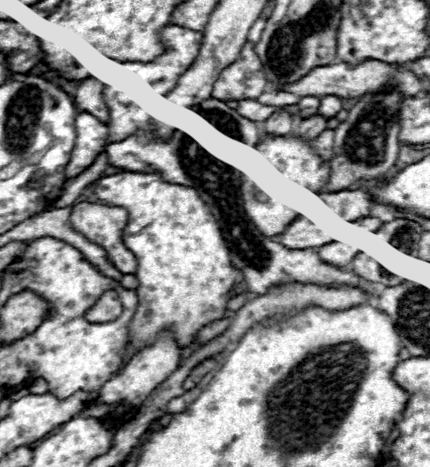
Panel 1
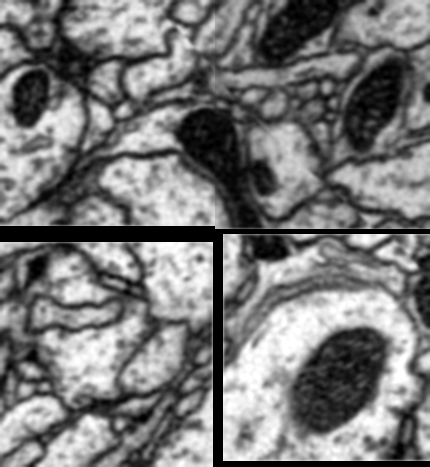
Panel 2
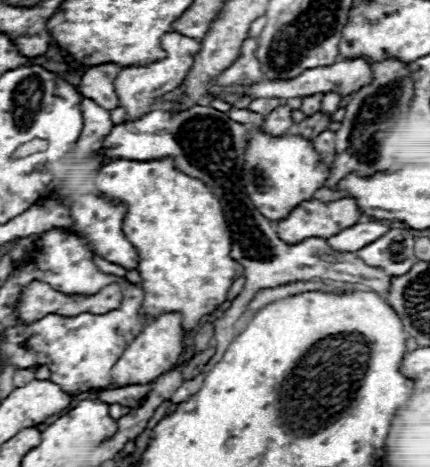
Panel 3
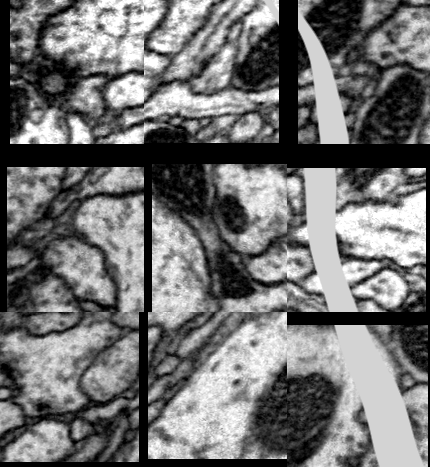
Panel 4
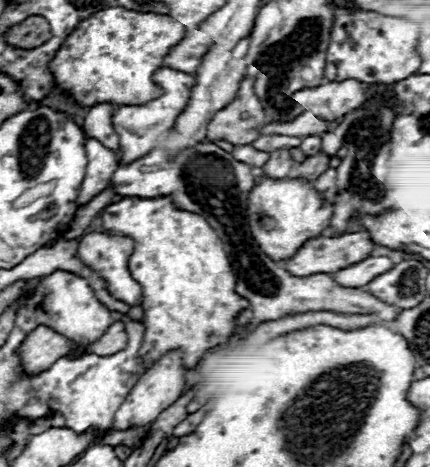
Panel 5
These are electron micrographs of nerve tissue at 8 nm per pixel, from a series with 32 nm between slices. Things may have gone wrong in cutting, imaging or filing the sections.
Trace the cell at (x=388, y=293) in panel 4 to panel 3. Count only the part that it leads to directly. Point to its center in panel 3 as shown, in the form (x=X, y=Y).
(x=395, y=253)

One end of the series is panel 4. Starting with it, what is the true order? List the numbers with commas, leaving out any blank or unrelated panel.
4, 2, 3, 5, 1

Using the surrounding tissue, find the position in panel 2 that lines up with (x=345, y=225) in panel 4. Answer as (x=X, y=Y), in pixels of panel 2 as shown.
(x=348, y=179)

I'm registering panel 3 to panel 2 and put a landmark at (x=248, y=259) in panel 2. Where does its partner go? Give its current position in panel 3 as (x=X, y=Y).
(x=235, y=260)

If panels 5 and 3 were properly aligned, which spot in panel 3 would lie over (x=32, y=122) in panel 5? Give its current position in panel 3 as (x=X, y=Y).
(x=26, y=81)

